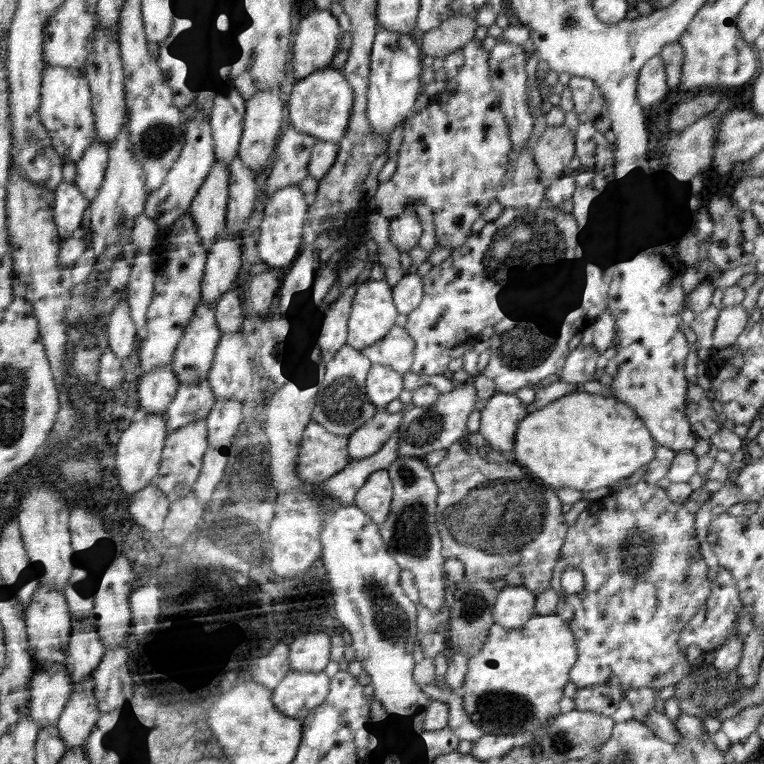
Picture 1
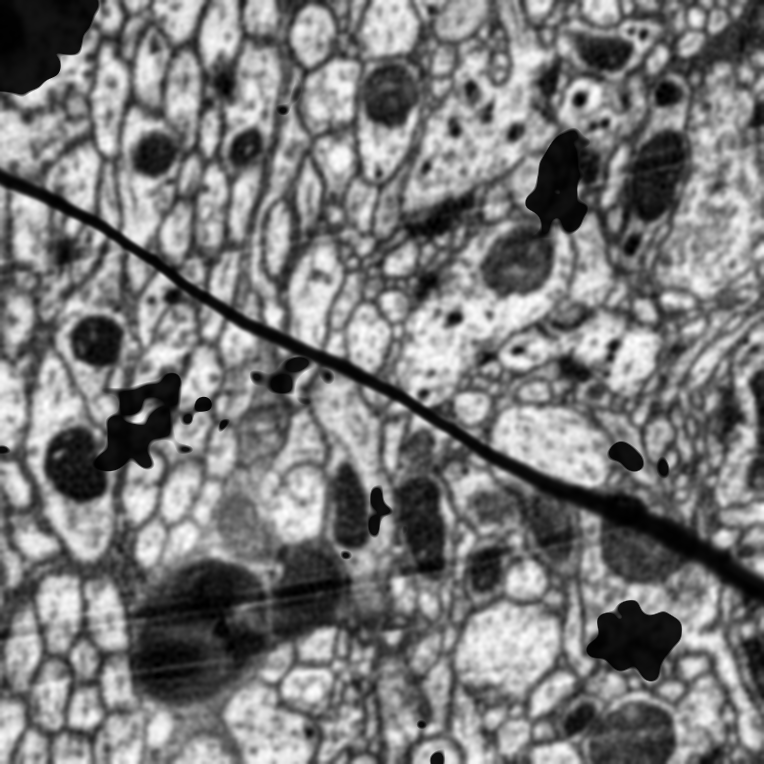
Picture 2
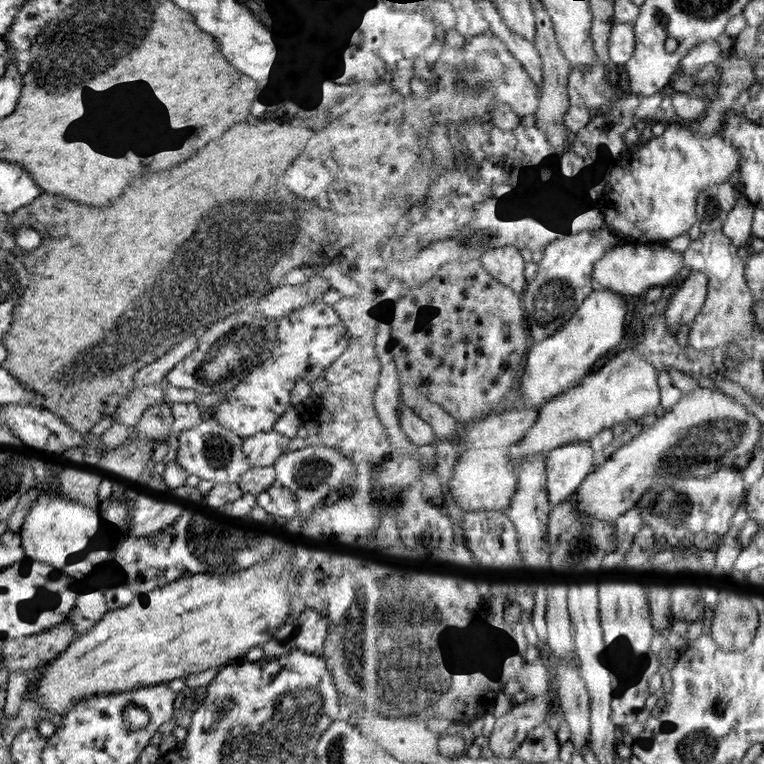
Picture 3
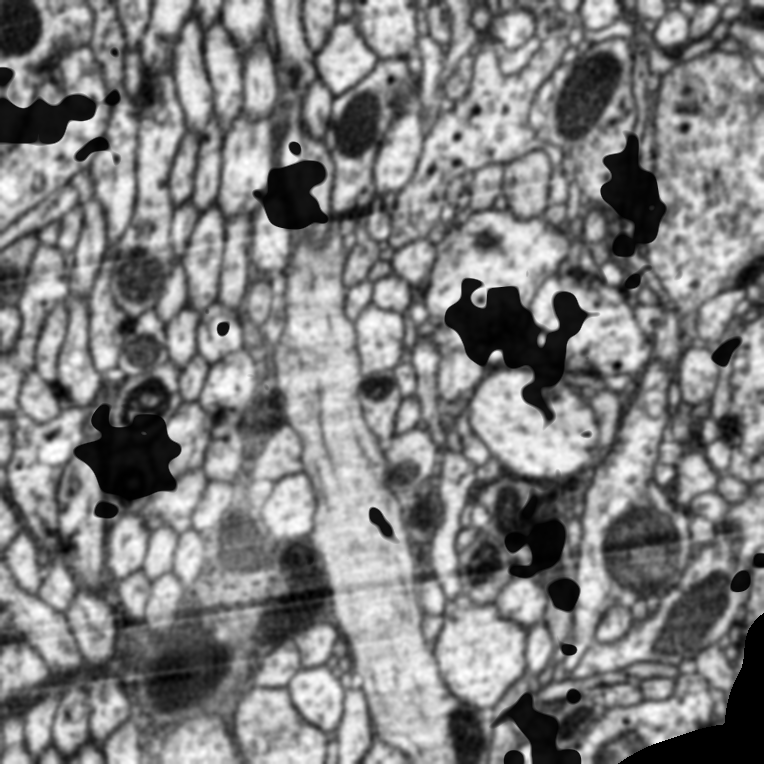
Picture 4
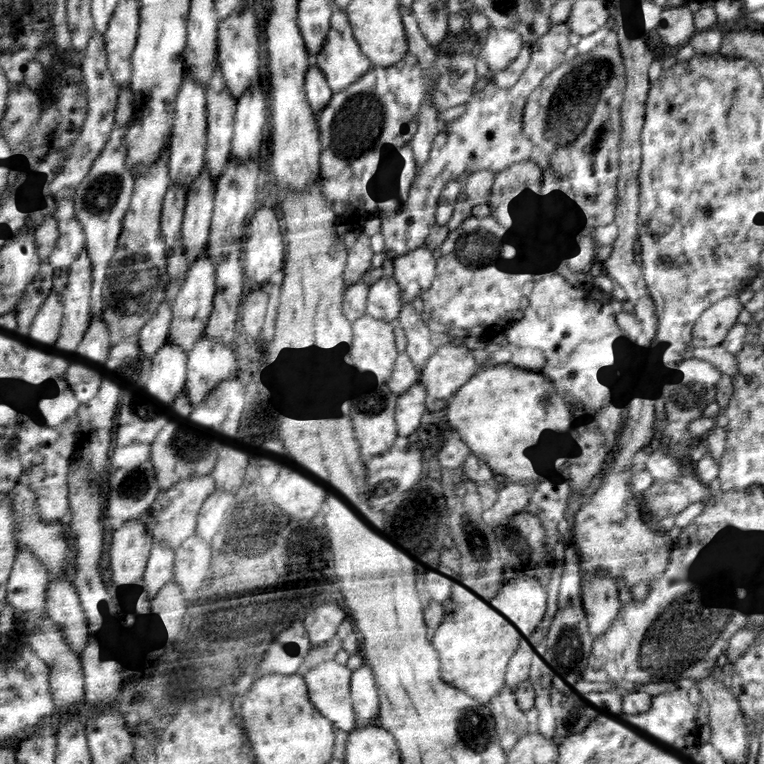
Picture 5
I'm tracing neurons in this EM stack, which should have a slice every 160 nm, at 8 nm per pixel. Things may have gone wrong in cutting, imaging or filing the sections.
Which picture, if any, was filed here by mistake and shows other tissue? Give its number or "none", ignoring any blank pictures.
3

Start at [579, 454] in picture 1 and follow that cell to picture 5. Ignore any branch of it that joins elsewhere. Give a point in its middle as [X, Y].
[512, 419]

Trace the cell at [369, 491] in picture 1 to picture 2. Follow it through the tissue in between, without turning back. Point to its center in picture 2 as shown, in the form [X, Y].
[394, 431]

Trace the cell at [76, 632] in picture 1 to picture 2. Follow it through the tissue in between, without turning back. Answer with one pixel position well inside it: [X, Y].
[84, 713]

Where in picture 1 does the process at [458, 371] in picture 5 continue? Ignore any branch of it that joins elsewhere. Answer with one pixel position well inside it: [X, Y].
[500, 417]

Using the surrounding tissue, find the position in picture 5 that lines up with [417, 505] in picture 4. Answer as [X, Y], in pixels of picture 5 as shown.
[411, 514]

